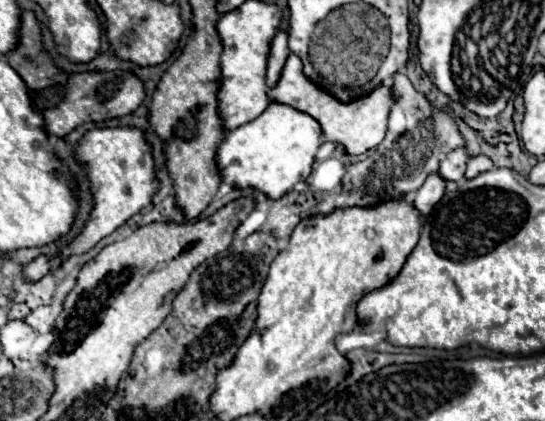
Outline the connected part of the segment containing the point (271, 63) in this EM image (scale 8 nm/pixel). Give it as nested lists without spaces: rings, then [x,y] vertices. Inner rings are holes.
[[[278,32],[272,38],[272,46],[270,46],[270,56],[268,56],[268,70],[266,70],[266,84],[274,86],[278,82],[280,70],[288,58],[290,50],[286,44],[286,32]]]

